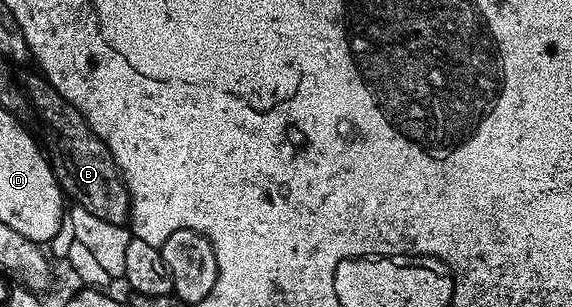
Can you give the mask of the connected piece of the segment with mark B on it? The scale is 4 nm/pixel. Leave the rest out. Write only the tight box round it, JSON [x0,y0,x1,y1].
[20,69,130,225]

